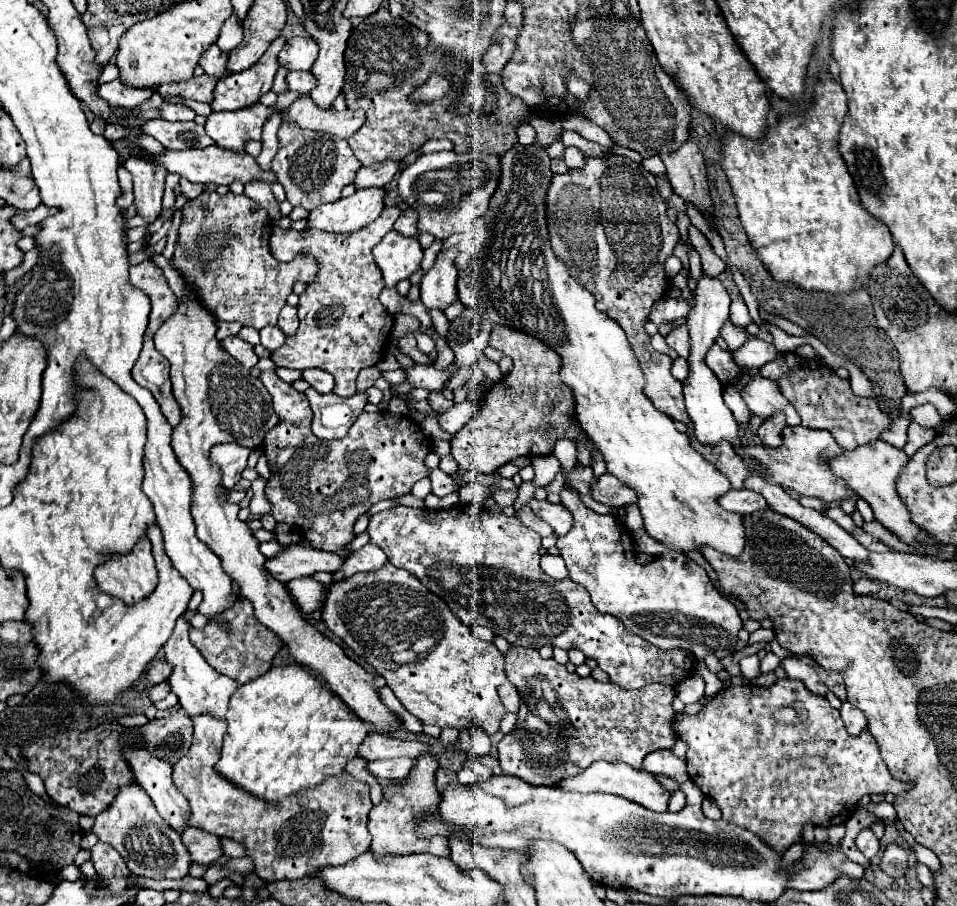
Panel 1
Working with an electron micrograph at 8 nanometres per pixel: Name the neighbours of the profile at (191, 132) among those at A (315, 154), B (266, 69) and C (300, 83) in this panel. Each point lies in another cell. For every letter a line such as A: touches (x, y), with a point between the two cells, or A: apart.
A: apart
B: apart
C: apart

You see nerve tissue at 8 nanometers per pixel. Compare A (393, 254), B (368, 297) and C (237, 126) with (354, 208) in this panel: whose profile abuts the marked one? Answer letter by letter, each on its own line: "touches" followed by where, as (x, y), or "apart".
A: apart
B: touches (347, 231)
C: apart

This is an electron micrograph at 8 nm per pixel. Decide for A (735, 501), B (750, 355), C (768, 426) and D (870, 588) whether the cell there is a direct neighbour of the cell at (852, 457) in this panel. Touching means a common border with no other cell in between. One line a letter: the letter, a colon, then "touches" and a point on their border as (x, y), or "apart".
A: apart
B: apart
C: apart
D: apart

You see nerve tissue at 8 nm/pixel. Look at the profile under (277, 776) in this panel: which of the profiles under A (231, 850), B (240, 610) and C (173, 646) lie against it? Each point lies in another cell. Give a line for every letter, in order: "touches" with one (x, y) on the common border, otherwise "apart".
A: apart
B: touches (255, 678)
C: touches (229, 701)

